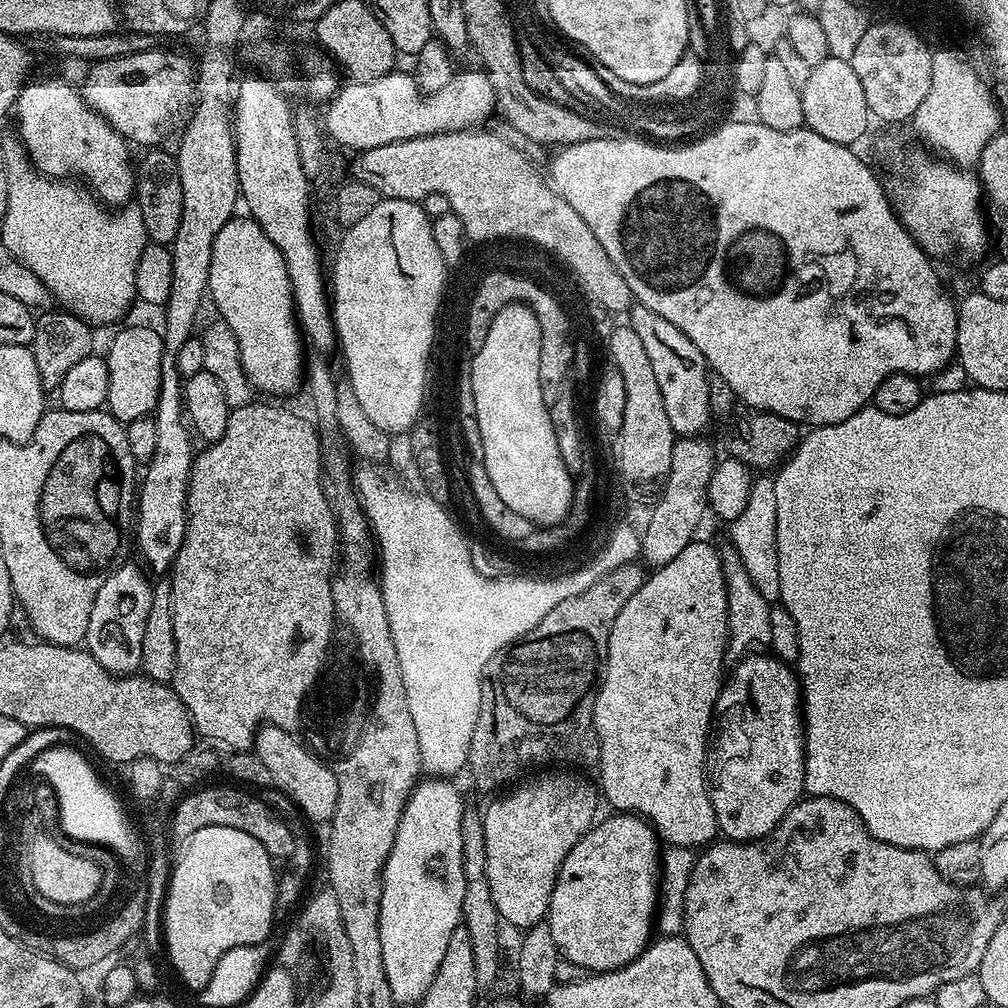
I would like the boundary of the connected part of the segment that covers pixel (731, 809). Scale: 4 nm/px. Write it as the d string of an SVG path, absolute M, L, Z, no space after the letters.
M749 654L731 669L716 703L708 797L714 806L719 835L741 842L769 836L803 792L800 677L772 654Z

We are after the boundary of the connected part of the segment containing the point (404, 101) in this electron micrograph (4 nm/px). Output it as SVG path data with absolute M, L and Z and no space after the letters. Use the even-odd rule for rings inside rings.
M401 70L387 72L382 78L373 80L361 80L348 82L327 101L324 116L322 112L322 128L329 141L337 140L348 148L353 148L356 154L370 150L374 146L386 146L386 142L402 142L419 136L433 136L443 132L466 132L479 129L488 119L492 112L497 111L496 91L490 82L490 78L483 70L476 72L457 71L446 86L442 86L437 92L422 94L416 85L415 75L408 76Z

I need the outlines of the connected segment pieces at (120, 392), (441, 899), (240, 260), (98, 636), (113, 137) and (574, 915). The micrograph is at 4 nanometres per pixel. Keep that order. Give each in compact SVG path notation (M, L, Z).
M132 324L129 328L122 329L109 342L106 359L110 370L110 390L106 408L116 420L127 422L155 413L162 386L163 357L163 335L144 324Z
M424 778L404 807L398 822L394 846L384 863L384 881L379 906L379 940L382 942L383 968L397 1005L419 1005L433 984L450 937L462 922L462 898L466 894L466 874L462 870L462 814L466 801L448 778Z
M233 218L218 230L210 258L207 295L216 303L220 311L219 319L230 326L238 342L240 361L248 383L257 393L269 392L269 397L288 396L302 384L302 369L306 364L306 352L300 349L302 328L296 317L296 305L292 303L292 283L286 270L286 262L270 242L270 238L256 225L251 218Z
M121 563L102 582L94 607L90 610L90 622L86 622L83 643L86 650L100 665L114 676L130 676L140 672L142 662L142 634L146 630L146 617L152 605L153 581L136 564Z
M36 80L25 83L21 88L16 103L14 105L14 117L16 116L16 128L18 133L18 139L21 144L24 145L25 152L28 153L28 158L32 162L32 167L36 169L37 173L41 176L47 176L49 178L75 178L77 181L83 182L90 189L93 196L105 206L124 206L133 199L134 189L136 187L136 174L134 171L134 156L132 160L133 149L130 147L129 141L125 140L124 136L106 122L104 116L98 115L88 103L84 101L83 96L75 87L71 88L64 80Z
M616 812L611 814L604 821L593 823L587 834L566 854L566 858L560 867L560 873L556 876L556 885L550 898L548 915L546 921L550 926L550 933L554 936L554 942L557 943L557 950L563 959L569 960L571 964L576 964L588 974L598 972L613 972L615 968L621 968L630 963L634 958L638 958L648 947L653 939L654 921L658 916L658 885L662 879L662 844L656 835L656 829L644 819L643 816L637 816L631 812Z

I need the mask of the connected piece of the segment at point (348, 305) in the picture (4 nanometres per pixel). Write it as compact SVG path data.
M382 198L362 222L354 222L343 229L344 237L340 240L340 245L336 248L336 273L330 276L330 303L332 306L332 321L336 327L336 339L339 351L344 351L344 364L348 367L347 383L352 385L354 394L358 394L358 403L362 405L362 410L366 410L370 422L378 426L382 431L395 434L395 432L407 433L416 425L416 421L425 411L424 399L426 393L422 389L424 356L428 350L429 337L432 334L433 308L436 308L436 301L439 293L446 288L444 282L444 271L446 265L442 254L438 254L438 246L434 243L432 233L432 220L424 212L423 207L414 200L390 200Z

